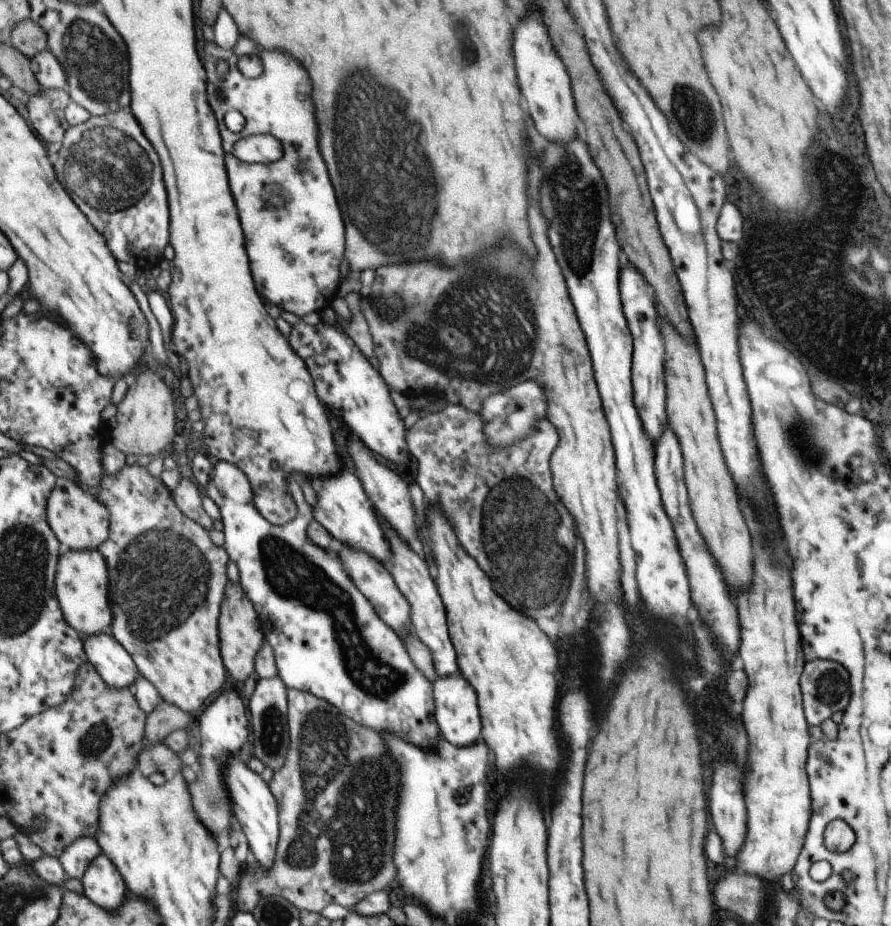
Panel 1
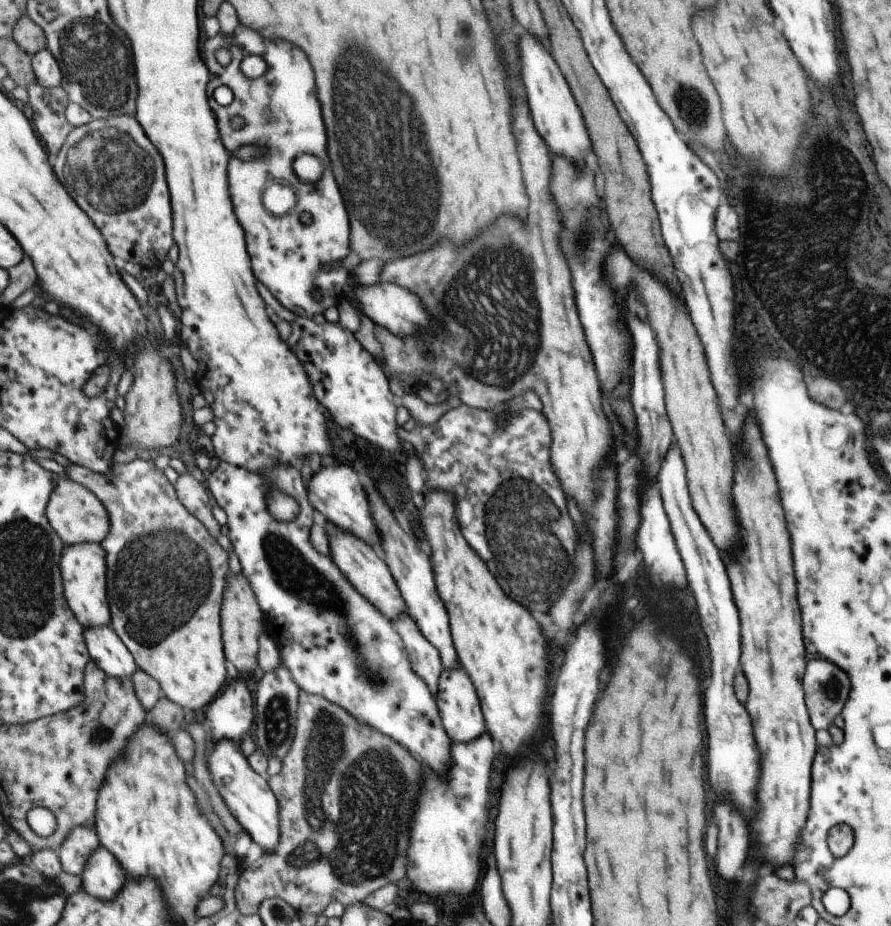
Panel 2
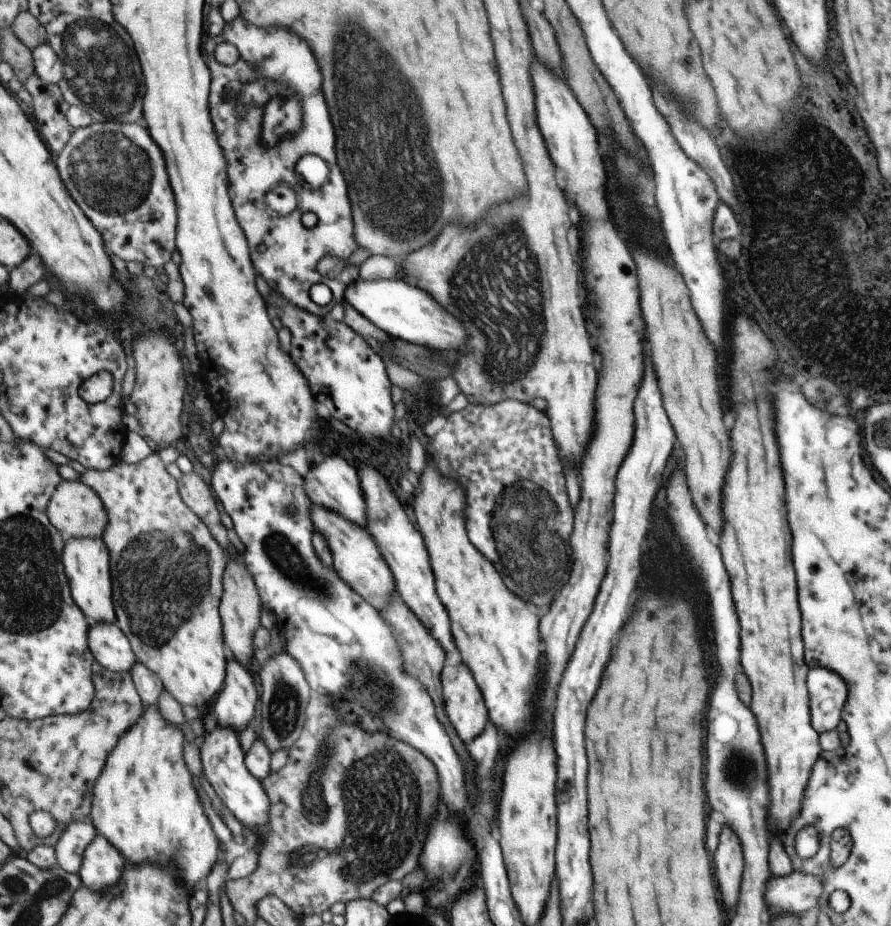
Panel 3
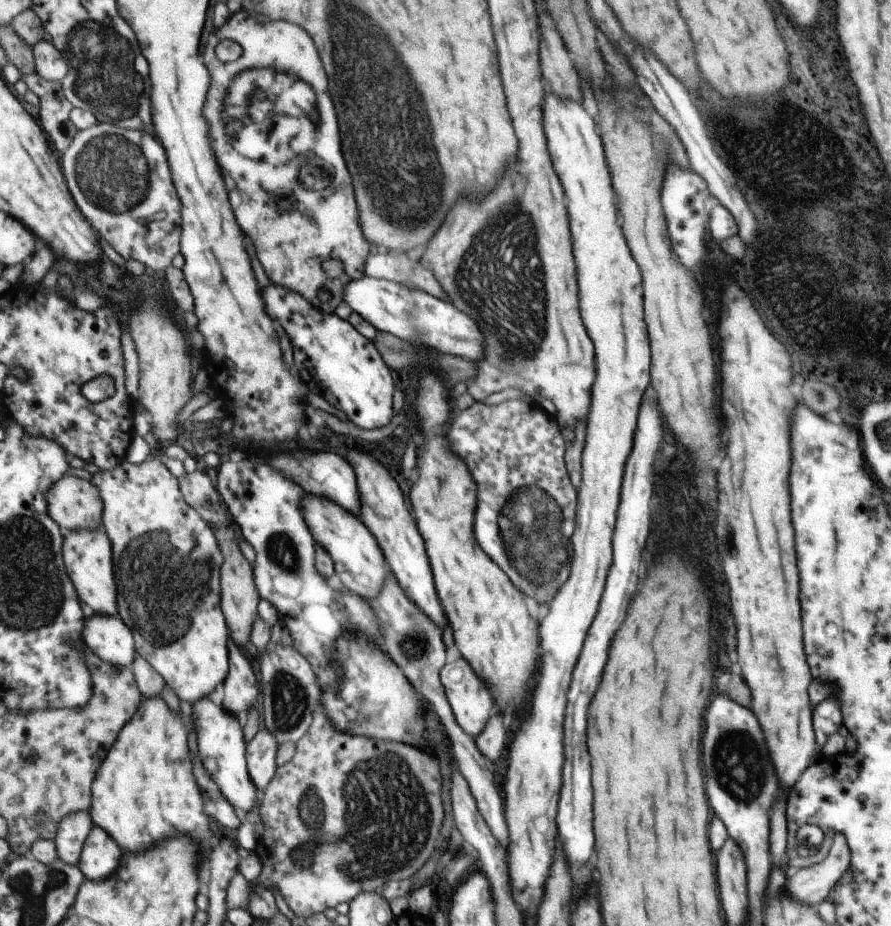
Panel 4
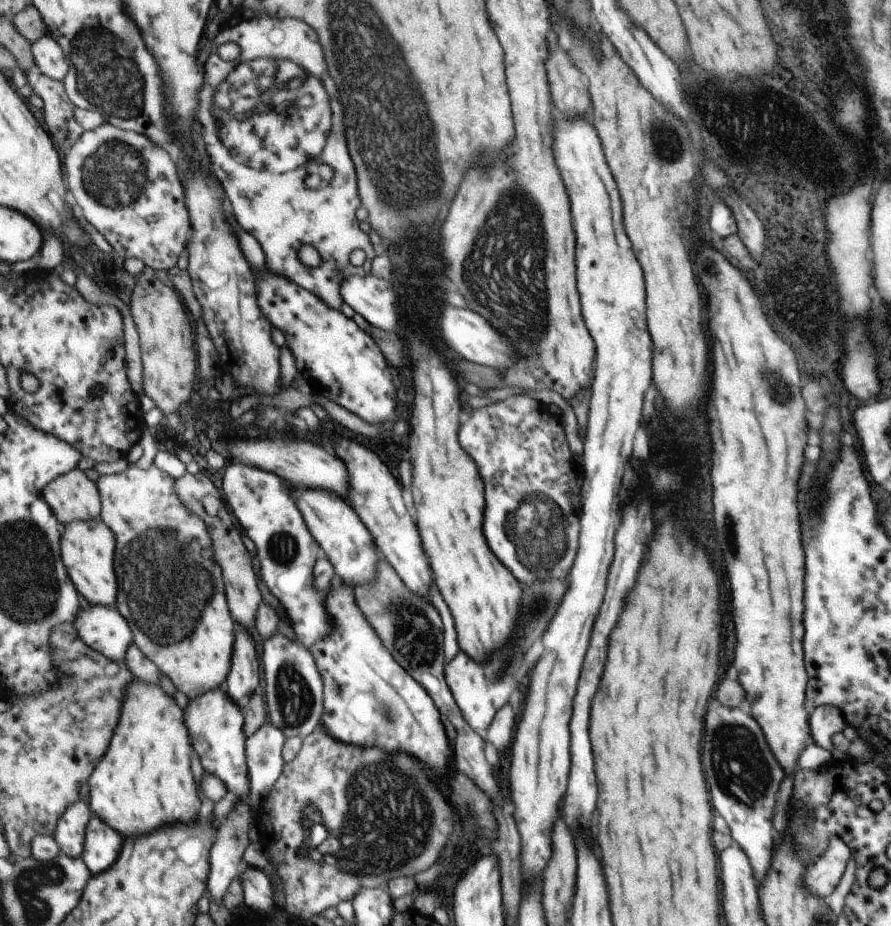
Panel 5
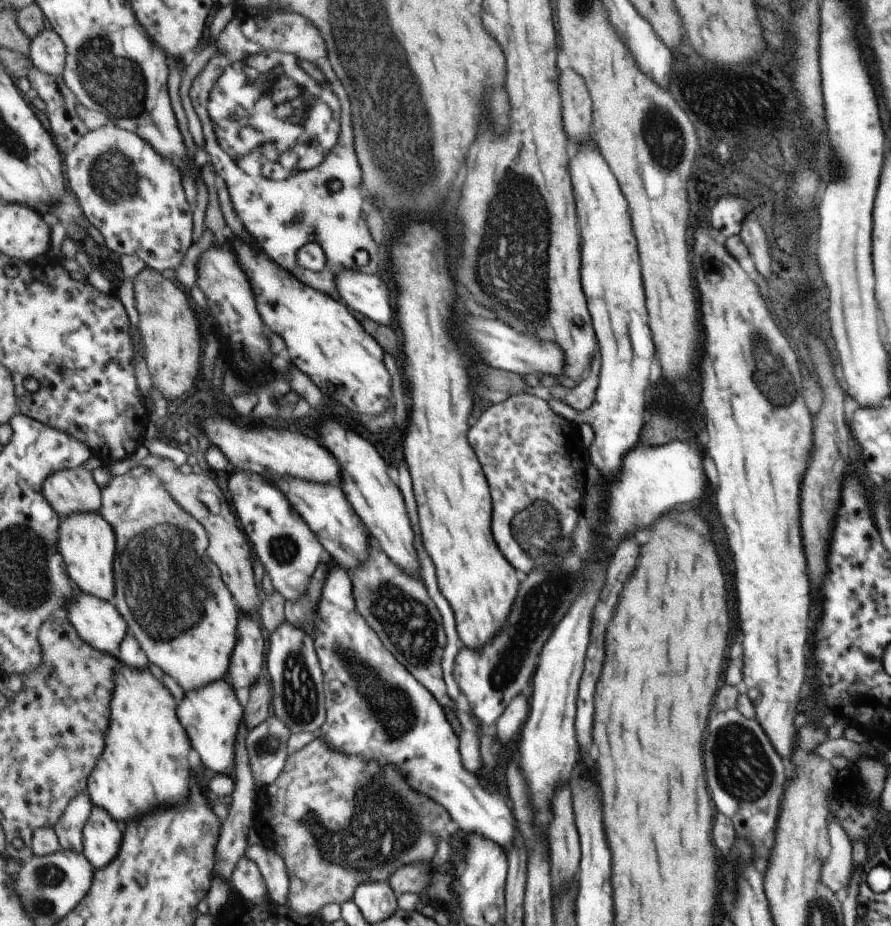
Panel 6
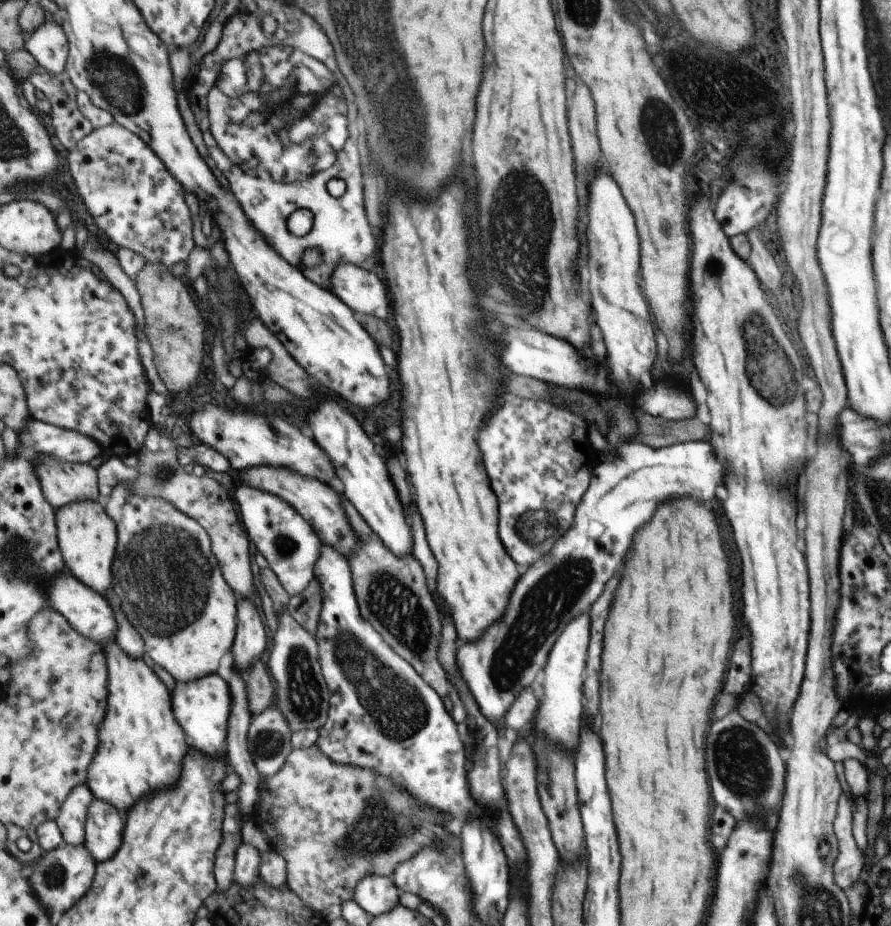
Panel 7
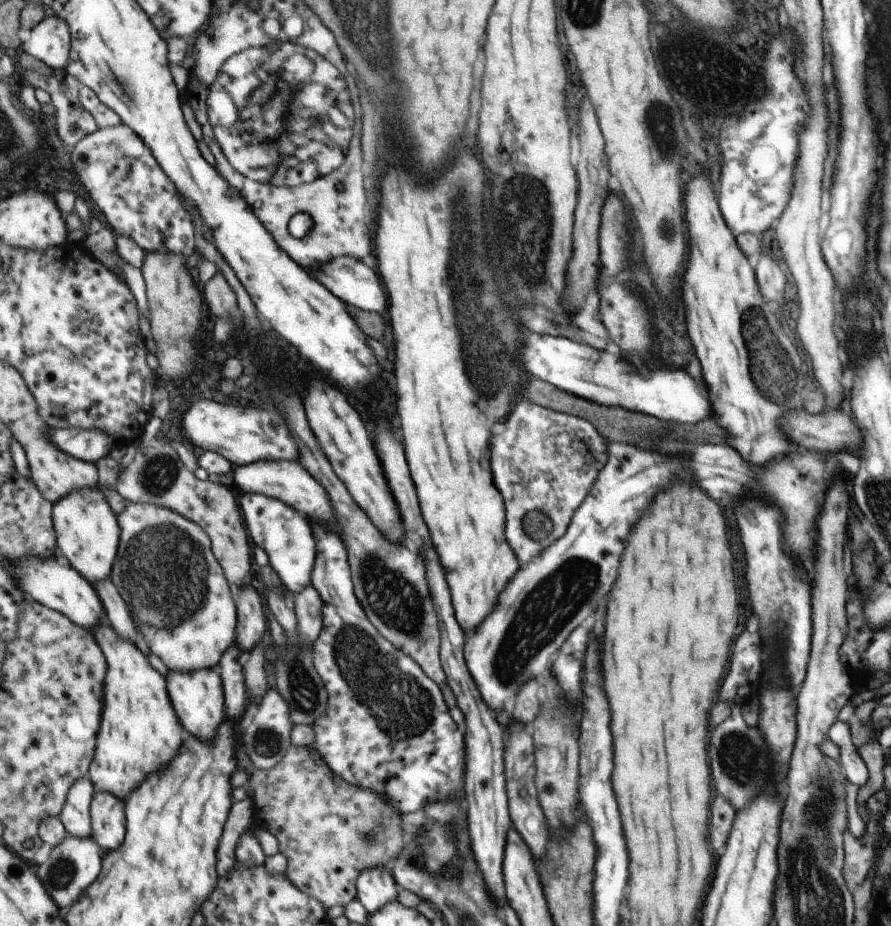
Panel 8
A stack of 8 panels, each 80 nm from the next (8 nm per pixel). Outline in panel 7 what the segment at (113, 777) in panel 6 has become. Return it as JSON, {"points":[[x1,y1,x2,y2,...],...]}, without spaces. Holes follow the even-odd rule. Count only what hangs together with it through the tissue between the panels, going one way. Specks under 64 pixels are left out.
{"points":[[117,642,109,644,104,650,108,654,110,677,108,716,100,732,100,752,92,768,89,769,87,784,95,800,105,800,113,804,121,813,121,810,129,810,131,806,135,806,135,802,139,802,145,794,173,786,181,776,183,758,189,746,187,746,187,734,173,714,172,692,153,672,146,660,131,658,125,650,121,650]]}

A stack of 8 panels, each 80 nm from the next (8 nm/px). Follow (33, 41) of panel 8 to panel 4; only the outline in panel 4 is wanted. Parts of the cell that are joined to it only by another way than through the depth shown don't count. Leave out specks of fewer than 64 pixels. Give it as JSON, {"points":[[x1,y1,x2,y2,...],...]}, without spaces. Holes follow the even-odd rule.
{"points":[[49,38,34,47,36,73,46,80,62,83,68,76,69,66,65,56]]}

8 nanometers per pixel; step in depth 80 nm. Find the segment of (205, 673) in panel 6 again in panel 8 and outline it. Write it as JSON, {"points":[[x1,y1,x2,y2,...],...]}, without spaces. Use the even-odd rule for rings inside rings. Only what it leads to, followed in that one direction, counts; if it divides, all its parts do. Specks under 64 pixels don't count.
{"points":[[125,503,128,504,127,510,118,515,122,530,120,554,110,576,129,605,136,627,143,631,153,654,168,669,194,671,215,668,238,636,239,613,236,592,229,588,224,566,215,558,212,539,204,527,171,509]]}

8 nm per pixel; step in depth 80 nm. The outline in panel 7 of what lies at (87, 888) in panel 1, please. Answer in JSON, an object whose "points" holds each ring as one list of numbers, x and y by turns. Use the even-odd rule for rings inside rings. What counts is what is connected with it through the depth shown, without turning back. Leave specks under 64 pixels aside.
{"points":[[96,799,88,812,85,848,98,864,113,859,123,842,125,820,113,804]]}

